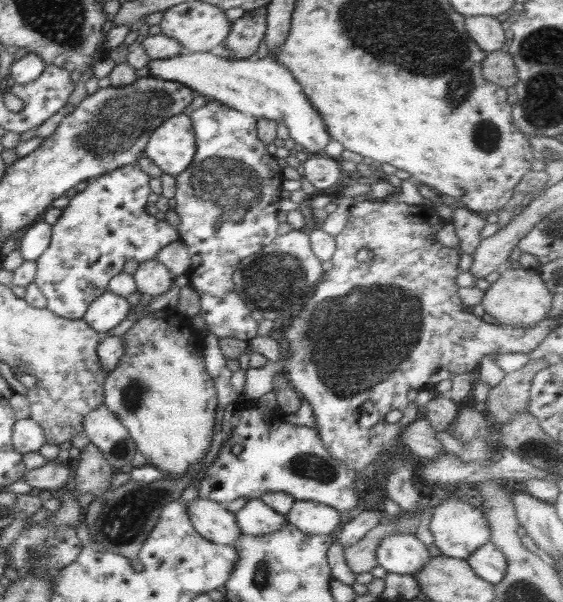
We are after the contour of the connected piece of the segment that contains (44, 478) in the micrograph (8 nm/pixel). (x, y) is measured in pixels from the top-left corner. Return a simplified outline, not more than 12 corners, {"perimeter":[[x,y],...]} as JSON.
{"perimeter":[[48,462],[22,476],[32,488],[61,490],[71,477],[70,464]]}

